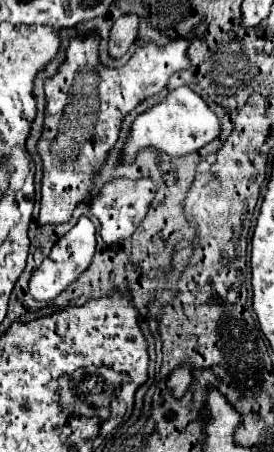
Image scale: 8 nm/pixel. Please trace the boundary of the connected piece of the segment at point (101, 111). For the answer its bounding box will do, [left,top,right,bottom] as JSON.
[37,31,189,245]

